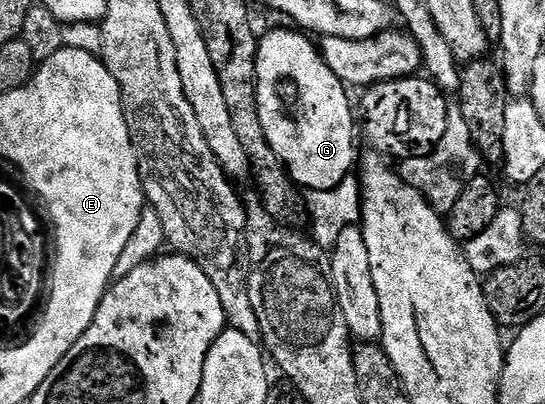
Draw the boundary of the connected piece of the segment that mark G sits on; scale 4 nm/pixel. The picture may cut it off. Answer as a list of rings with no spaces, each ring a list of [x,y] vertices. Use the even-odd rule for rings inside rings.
[[[296,28],[289,29],[273,29],[269,34],[260,38],[257,46],[257,106],[259,107],[259,123],[263,123],[263,135],[267,135],[267,143],[271,143],[271,151],[275,151],[275,155],[279,155],[279,159],[285,162],[285,169],[291,176],[293,181],[302,190],[310,189],[333,189],[339,183],[343,183],[343,179],[350,176],[352,167],[355,165],[355,157],[353,161],[353,109],[349,106],[349,97],[347,87],[337,78],[335,71],[331,71],[331,67],[325,62],[322,50],[317,49],[308,41],[310,38],[304,32],[298,31]]]

